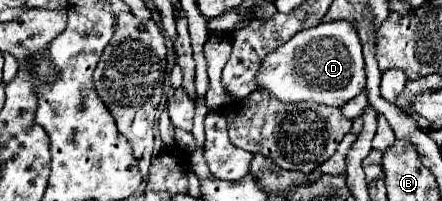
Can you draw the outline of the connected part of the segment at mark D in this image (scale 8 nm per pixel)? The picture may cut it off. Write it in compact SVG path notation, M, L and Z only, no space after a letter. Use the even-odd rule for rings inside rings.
M334 21L296 33L266 55L256 73L256 83L258 89L268 91L270 97L276 97L282 103L314 101L332 107L344 105L366 87L362 45L356 29L346 21ZM294 57L302 61L294 61Z

